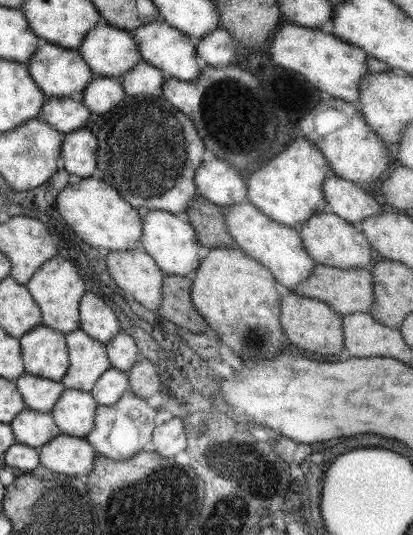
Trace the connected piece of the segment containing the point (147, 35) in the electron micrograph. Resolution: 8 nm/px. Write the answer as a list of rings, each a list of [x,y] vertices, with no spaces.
[[[158,19],[137,27],[131,35],[138,46],[142,61],[159,69],[165,77],[173,77],[178,81],[194,81],[198,77],[200,69],[196,66],[195,45],[191,44],[186,34]]]

